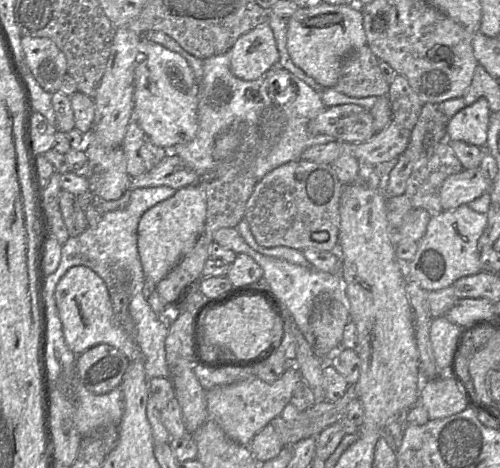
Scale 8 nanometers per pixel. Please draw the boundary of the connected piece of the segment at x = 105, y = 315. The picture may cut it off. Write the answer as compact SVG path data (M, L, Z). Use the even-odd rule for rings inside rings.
M87 266L71 267L58 282L55 301L68 348L76 355L98 344L109 344L122 351L129 361L142 361L140 346L119 324L105 281Z

